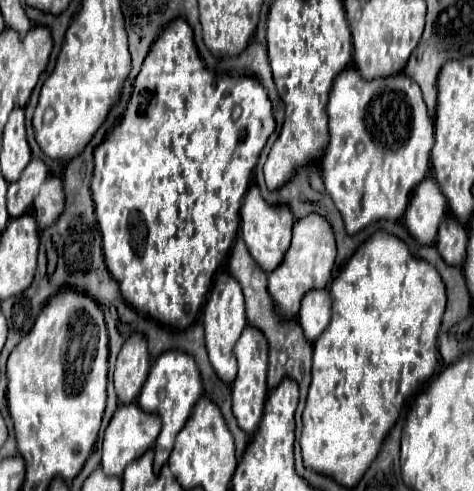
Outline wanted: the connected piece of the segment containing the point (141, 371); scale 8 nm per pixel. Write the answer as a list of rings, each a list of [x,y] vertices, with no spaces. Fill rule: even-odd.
[[[132,335],[122,347],[112,375],[120,405],[128,405],[138,399],[140,389],[148,377],[148,369],[150,355],[146,349],[146,339],[142,335]]]

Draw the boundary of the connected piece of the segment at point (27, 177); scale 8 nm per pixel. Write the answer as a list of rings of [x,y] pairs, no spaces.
[[[32,159],[22,171],[20,179],[8,185],[8,215],[20,217],[20,213],[30,213],[32,201],[46,179],[48,179],[48,167],[44,165],[44,161]]]

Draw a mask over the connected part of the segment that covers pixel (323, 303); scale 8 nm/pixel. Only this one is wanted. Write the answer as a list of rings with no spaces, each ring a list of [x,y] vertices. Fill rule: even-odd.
[[[312,289],[310,293],[304,295],[298,323],[302,325],[308,341],[314,343],[316,337],[320,337],[320,333],[328,327],[330,309],[332,309],[332,303],[328,297],[328,289]]]

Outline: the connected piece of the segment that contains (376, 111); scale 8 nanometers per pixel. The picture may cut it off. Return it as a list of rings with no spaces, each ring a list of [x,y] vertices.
[[[354,67],[342,71],[326,105],[330,143],[322,157],[322,179],[350,235],[380,219],[400,219],[412,189],[426,177],[434,127],[420,87],[406,75],[366,81]]]

